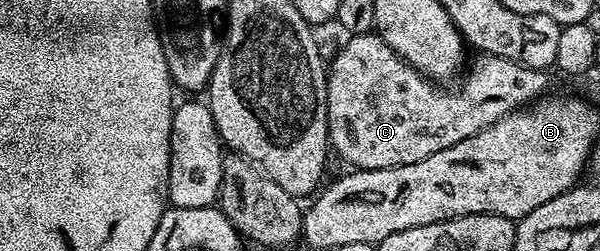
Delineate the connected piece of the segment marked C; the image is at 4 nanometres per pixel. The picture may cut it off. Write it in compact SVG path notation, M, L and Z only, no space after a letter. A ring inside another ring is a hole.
M375 32L358 34L349 36L348 42L341 47L336 53L336 58L331 58L330 68L327 70L328 75L328 139L331 148L344 161L349 161L352 169L385 169L386 167L402 167L406 163L418 163L422 159L426 159L430 155L434 155L434 151L446 151L446 147L454 147L454 143L462 143L462 139L466 139L470 135L482 132L486 127L498 120L499 117L507 117L509 113L535 102L537 99L543 98L549 92L548 76L549 74L542 69L527 69L525 65L519 65L517 61L510 59L502 59L501 57L489 57L487 55L477 56L477 61L473 63L472 70L470 68L463 74L464 86L461 89L448 89L452 87L437 87L428 78L420 74L413 65L409 65L395 53L387 43L380 38Z

